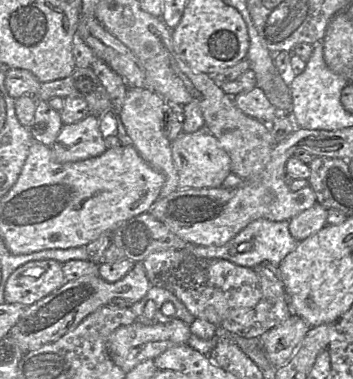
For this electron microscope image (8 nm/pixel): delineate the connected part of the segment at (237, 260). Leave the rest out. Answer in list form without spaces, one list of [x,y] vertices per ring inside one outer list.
[[[258,219],[250,223],[224,246],[191,245],[185,249],[194,256],[203,259],[223,259],[235,265],[253,268],[262,263],[279,266],[280,262],[298,245],[289,231],[289,221],[270,221]]]

